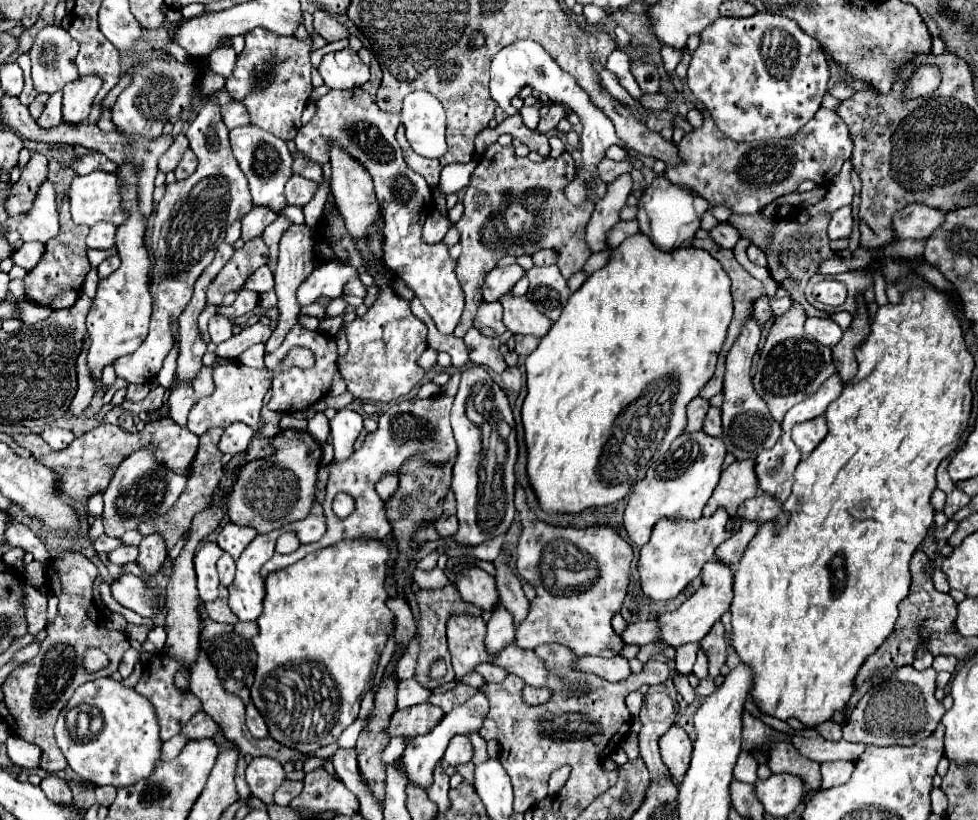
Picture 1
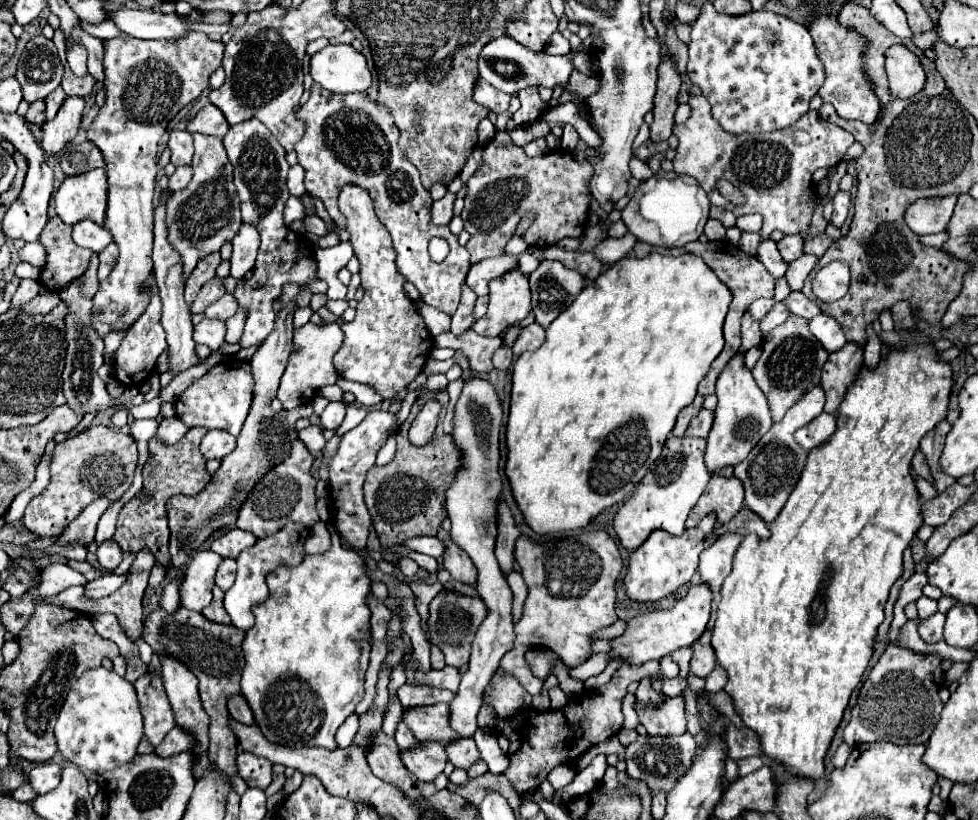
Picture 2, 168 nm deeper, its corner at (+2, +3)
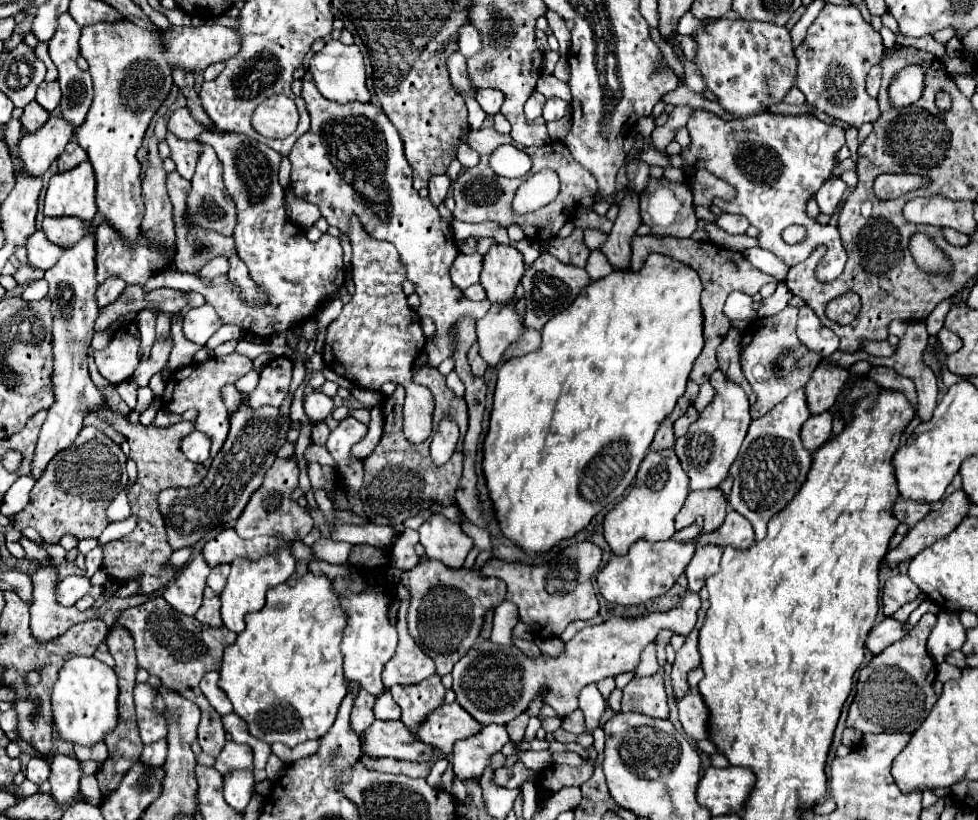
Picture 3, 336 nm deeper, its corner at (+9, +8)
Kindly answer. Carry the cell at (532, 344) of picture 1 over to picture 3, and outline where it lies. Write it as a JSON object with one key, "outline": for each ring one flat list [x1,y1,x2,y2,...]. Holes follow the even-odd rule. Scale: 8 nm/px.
{"outline":[[526,329,524,335,522,335,522,339,520,339,518,343,512,343,512,345,504,351,502,359,508,361,508,359,512,359,512,357,526,355,526,353,532,353,534,349,538,349,538,347,540,347,540,333,534,331,534,329]]}

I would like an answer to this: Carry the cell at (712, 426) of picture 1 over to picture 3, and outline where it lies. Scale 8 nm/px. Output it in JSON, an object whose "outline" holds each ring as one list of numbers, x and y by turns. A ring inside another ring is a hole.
{"outline":[[690,405,688,411,686,411,686,413,684,413,676,423,674,423,674,435,676,435,676,437,682,437,682,435,688,431,690,423,692,423,696,417,698,417,698,411]]}

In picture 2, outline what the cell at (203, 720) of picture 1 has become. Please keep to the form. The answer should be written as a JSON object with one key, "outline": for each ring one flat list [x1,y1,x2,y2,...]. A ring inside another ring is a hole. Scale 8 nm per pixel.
{"outline":[[175,726,175,728,165,736,165,740,155,748,155,754,159,754,159,756,173,756,173,754,179,754,179,752,193,750,195,744,197,744,197,742,195,742,193,734,189,734,187,730]]}

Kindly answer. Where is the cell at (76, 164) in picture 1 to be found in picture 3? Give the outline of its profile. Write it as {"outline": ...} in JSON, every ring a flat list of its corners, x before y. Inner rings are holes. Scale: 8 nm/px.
{"outline":[[70,141,68,145,66,145,66,151,60,155,60,159,58,159,58,169,64,173,64,171,70,171,72,167,76,167,76,165,80,165,82,161,86,161,88,159,88,155,86,155,86,151,76,143,76,141]]}

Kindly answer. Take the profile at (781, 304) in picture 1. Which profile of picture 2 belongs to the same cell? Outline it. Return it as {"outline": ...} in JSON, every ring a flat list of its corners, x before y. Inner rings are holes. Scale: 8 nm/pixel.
{"outline":[[763,298,763,300,753,302,753,304,749,306,749,312,753,314,755,320,761,320,761,318,773,308,773,304,775,304,775,298]]}

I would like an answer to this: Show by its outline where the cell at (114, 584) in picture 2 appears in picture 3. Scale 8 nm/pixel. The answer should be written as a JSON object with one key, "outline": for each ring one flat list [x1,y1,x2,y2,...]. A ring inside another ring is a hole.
{"outline":[[84,575,66,577,66,579,58,581,58,585,56,585,56,601,64,607,70,607,84,595,92,595,94,599,98,599,102,595,102,591,104,591,104,587,92,587,90,579]]}

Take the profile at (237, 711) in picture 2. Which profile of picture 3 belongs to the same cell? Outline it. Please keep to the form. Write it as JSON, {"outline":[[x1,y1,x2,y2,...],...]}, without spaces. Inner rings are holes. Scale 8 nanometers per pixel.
{"outline":[[210,671,202,677,200,681,200,689,204,693,204,697,210,701,210,705,220,713,220,715,228,715,232,713,230,701,226,699,226,693,216,685,218,683,218,671]]}

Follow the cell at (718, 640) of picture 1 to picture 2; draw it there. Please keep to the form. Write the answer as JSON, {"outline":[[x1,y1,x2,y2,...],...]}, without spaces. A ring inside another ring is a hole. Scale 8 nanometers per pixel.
{"outline":[[715,614,707,624,707,630,703,632,701,640,697,640,697,644,691,646,693,650,693,658,691,658,691,672,705,678,715,666,717,666,717,656,715,650,711,646,711,634,713,634,713,624,715,624]]}

